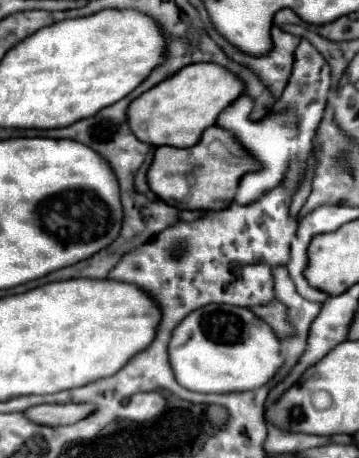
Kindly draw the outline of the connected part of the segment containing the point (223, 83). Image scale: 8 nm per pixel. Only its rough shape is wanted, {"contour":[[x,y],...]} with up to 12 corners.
{"contour":[[189,64],[135,98],[131,132],[189,148],[243,84]]}

